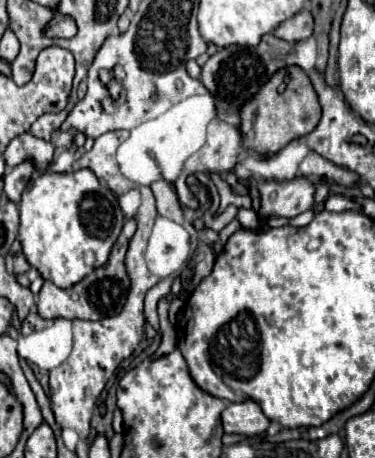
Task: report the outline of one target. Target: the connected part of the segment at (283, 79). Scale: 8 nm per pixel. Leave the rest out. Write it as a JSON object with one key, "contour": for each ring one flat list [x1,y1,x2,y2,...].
{"contour":[[298,65,284,67,276,71,258,93,240,107,240,133,242,143,248,151,256,153,276,153,284,149,290,141,308,135,320,121,318,95,306,75]]}

